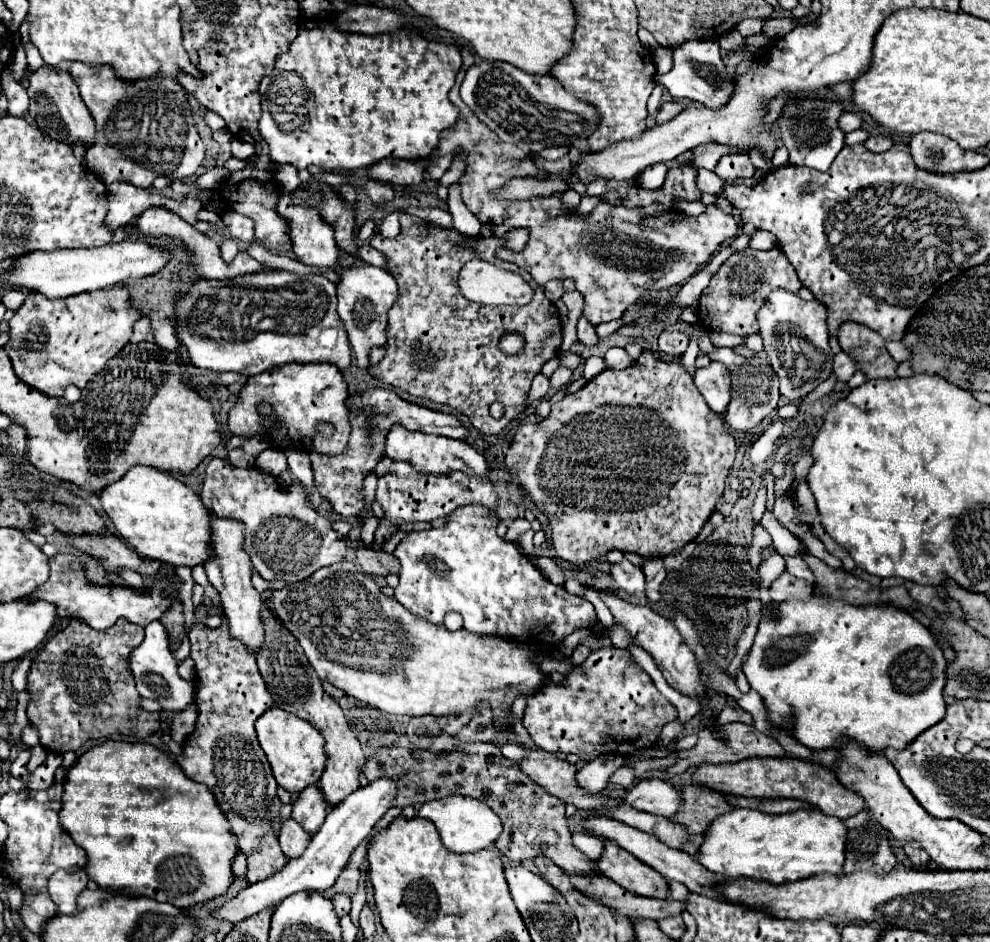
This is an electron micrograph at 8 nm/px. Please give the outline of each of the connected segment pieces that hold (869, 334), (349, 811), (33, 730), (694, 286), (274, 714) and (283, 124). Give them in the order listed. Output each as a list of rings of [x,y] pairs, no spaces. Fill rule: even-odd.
[[[841,323],[837,335],[841,349],[859,363],[859,369],[869,379],[897,377],[895,375],[897,363],[887,353],[881,335],[873,333],[871,329],[859,323]]]
[[[377,779],[369,785],[353,791],[345,801],[331,807],[329,815],[325,817],[323,827],[313,835],[309,847],[305,853],[297,859],[291,859],[279,873],[273,877],[253,883],[247,889],[243,889],[235,899],[227,901],[223,907],[217,907],[215,915],[219,919],[227,919],[231,923],[239,923],[247,917],[257,915],[263,909],[277,907],[285,897],[299,893],[299,891],[323,891],[333,887],[339,873],[345,869],[351,851],[371,833],[371,829],[377,825],[377,821],[387,813],[387,809],[393,807],[393,801],[397,797],[397,785],[393,779]]]
[[[27,725],[27,727],[23,729],[21,741],[23,741],[27,747],[39,745],[39,731],[37,731],[37,727],[35,727],[35,725]]]
[[[727,249],[727,251],[719,251],[713,255],[713,259],[703,267],[703,271],[695,273],[675,295],[675,301],[673,305],[681,305],[681,307],[689,307],[689,305],[697,305],[699,303],[699,295],[701,291],[709,285],[709,279],[711,275],[721,267],[721,263],[731,255],[733,251]]]
[[[271,707],[257,719],[255,729],[257,729],[259,745],[263,747],[271,763],[273,775],[283,789],[287,789],[289,793],[299,793],[307,785],[317,783],[321,771],[325,769],[325,749],[323,749],[321,733],[313,727],[313,723],[299,719],[297,715],[287,713],[279,707]]]
[[[303,19],[299,25],[299,35],[291,43],[289,51],[279,55],[275,61],[275,67],[271,75],[263,77],[259,83],[261,93],[261,107],[263,117],[259,121],[259,131],[267,145],[271,147],[271,155],[275,163],[291,163],[297,169],[305,169],[311,165],[317,165],[321,171],[337,171],[337,169],[359,169],[369,167],[385,157],[397,157],[397,159],[423,159],[429,157],[431,151],[439,143],[439,135],[443,129],[449,129],[457,121],[457,107],[449,101],[447,93],[455,83],[455,75],[461,69],[461,53],[457,45],[449,43],[437,43],[427,41],[425,37],[417,35],[415,31],[397,31],[397,33],[383,33],[383,35],[363,35],[363,33],[347,33],[339,31],[337,25],[331,19]]]

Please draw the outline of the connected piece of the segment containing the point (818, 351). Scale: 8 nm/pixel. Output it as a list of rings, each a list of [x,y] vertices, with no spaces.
[[[773,289],[757,311],[757,323],[767,361],[779,377],[781,395],[791,401],[801,401],[831,375],[833,351],[829,347],[827,309],[817,299],[803,301],[793,291]]]

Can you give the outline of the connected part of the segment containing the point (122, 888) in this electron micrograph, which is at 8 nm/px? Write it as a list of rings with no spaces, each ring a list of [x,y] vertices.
[[[109,739],[109,741],[99,743],[99,745],[91,747],[89,751],[85,751],[75,761],[75,765],[67,769],[65,783],[63,783],[63,805],[61,805],[61,811],[59,811],[59,821],[61,821],[61,827],[71,835],[71,839],[81,849],[85,849],[85,853],[87,853],[85,871],[87,871],[89,879],[93,879],[101,889],[109,889],[109,891],[115,891],[115,893],[127,893],[127,895],[147,895],[151,899],[167,901],[167,903],[173,903],[177,907],[191,907],[191,905],[209,901],[217,895],[223,895],[233,881],[231,863],[237,855],[237,837],[231,831],[223,811],[217,807],[217,801],[213,799],[213,793],[205,785],[189,779],[181,771],[181,767],[167,753],[155,749],[149,743],[129,743],[129,741],[111,741]]]

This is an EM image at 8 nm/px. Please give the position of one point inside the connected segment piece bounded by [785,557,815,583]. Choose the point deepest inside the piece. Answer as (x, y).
(796, 565)

